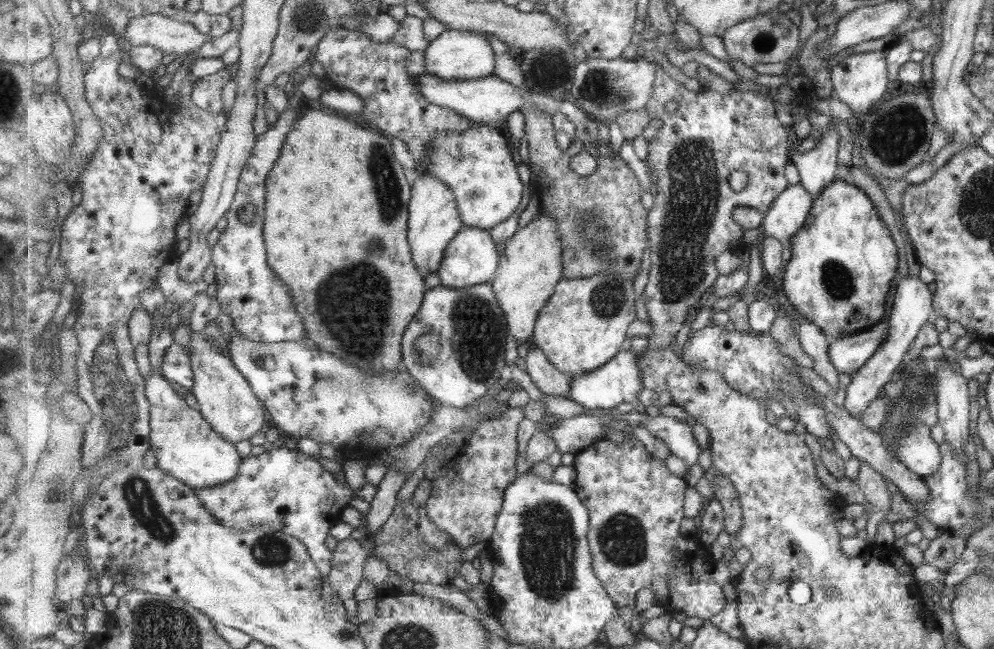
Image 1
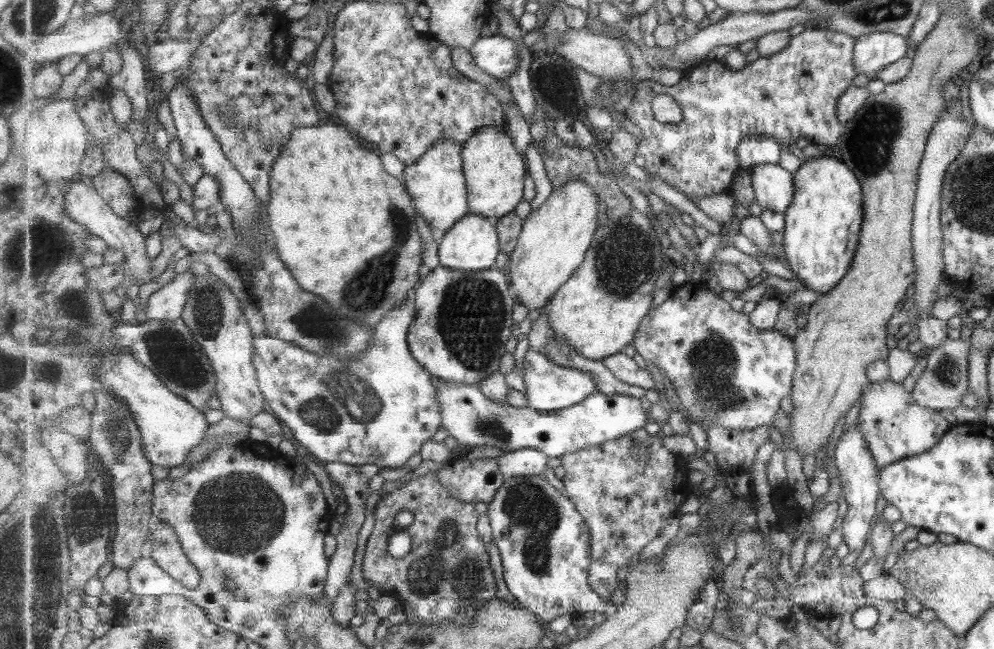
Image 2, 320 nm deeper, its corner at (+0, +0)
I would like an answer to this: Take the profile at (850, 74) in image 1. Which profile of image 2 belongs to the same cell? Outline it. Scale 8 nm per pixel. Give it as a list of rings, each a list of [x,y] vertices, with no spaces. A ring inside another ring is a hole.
[[[868,32],[854,38],[854,68],[872,76],[905,57],[906,41],[892,32]]]

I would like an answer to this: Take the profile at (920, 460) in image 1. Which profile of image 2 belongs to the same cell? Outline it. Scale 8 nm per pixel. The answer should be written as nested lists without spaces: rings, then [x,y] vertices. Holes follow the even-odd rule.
[[[885,379],[868,384],[859,398],[859,414],[854,422],[867,442],[867,451],[877,472],[893,462],[926,453],[947,433],[947,422],[933,410],[919,406],[901,383]]]

